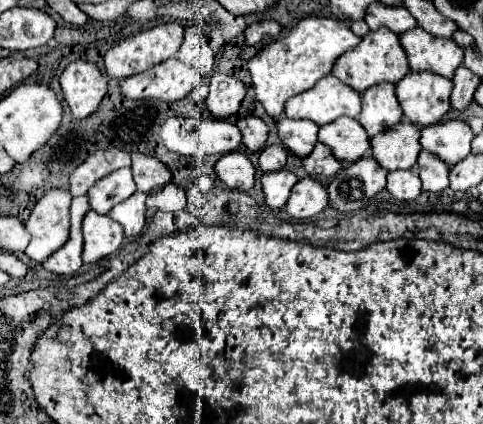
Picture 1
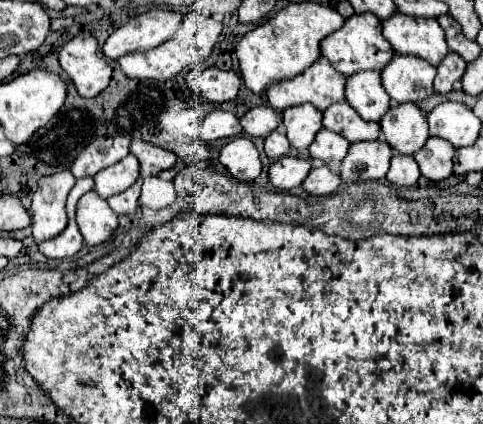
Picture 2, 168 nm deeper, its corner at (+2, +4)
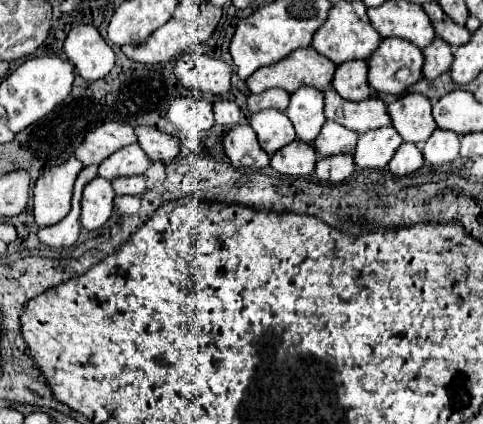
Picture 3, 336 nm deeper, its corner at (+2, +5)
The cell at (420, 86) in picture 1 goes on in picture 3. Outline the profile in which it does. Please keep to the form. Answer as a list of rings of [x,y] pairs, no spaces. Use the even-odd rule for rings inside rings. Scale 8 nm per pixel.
[[[382,39],[380,49],[368,59],[368,83],[376,93],[402,95],[422,79],[424,55],[410,41]]]

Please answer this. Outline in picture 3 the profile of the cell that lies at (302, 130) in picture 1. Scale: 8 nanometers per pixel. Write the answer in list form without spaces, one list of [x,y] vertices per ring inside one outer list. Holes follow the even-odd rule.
[[[298,89],[290,97],[290,105],[286,109],[288,119],[296,129],[296,139],[312,143],[326,123],[324,117],[324,97],[316,93],[316,89]]]

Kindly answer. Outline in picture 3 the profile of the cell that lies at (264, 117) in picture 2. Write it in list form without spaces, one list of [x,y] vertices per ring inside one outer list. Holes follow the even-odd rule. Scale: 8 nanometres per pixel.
[[[270,89],[268,93],[260,93],[260,97],[250,95],[248,97],[248,111],[250,115],[266,111],[266,109],[276,109],[276,111],[286,111],[288,107],[288,93],[284,89]]]

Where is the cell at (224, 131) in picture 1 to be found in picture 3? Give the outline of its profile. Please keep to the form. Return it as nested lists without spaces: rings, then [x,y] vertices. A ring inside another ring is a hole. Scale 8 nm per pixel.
[[[216,101],[214,103],[214,121],[216,125],[234,127],[240,121],[240,107],[234,101]]]

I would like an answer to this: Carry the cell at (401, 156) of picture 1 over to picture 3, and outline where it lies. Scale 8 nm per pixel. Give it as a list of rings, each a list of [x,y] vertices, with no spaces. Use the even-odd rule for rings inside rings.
[[[408,93],[388,105],[392,127],[406,143],[416,143],[416,145],[422,145],[436,129],[430,111],[432,109],[428,97],[420,93]]]

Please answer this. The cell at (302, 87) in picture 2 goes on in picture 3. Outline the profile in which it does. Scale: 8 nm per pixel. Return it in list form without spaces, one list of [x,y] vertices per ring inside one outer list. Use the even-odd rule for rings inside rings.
[[[296,49],[288,61],[280,65],[268,65],[268,69],[258,69],[246,83],[248,89],[256,95],[280,87],[288,93],[294,93],[302,85],[326,91],[332,85],[336,65],[320,55],[316,49]]]

